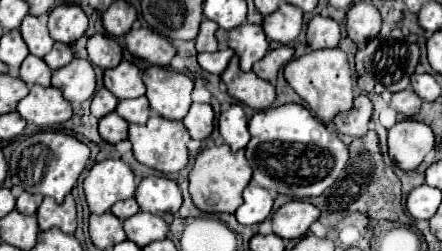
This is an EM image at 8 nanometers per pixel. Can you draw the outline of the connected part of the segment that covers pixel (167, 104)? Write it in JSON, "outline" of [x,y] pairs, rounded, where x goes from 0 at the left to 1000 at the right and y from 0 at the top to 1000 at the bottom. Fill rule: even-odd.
{"outline":[[[339,263],[321,295],[321,319],[335,351],[330,390],[339,398],[339,430],[353,454],[389,478],[412,478],[425,454],[439,327],[421,295],[367,263]]]}

